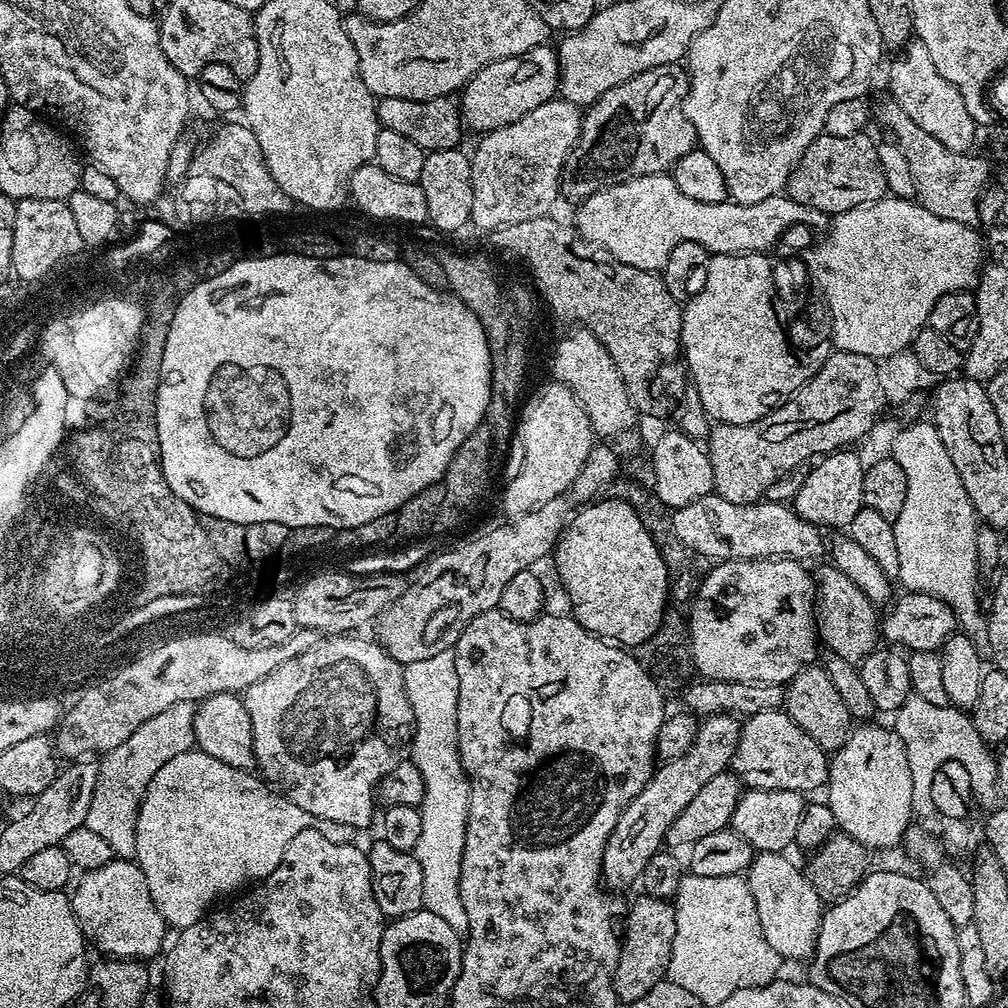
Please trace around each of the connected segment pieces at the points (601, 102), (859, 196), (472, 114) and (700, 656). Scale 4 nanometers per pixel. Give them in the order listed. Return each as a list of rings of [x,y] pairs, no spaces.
[[[683,63],[667,64],[666,66],[654,66],[654,70],[646,70],[642,74],[638,74],[634,78],[630,78],[626,82],[622,82],[622,86],[614,86],[610,90],[606,90],[606,94],[598,97],[594,103],[587,105],[586,111],[583,113],[580,122],[580,133],[574,142],[574,146],[570,150],[570,154],[566,158],[564,168],[560,172],[560,191],[559,195],[564,196],[573,202],[579,202],[594,195],[595,192],[602,188],[608,188],[611,184],[623,184],[626,180],[632,180],[635,176],[650,176],[653,174],[667,173],[678,162],[678,158],[682,158],[682,154],[686,154],[689,150],[697,147],[698,141],[696,131],[690,122],[690,118],[686,118],[684,113],[684,97],[688,94],[688,74]]]
[[[868,134],[850,138],[820,135],[796,163],[786,185],[786,195],[802,206],[829,214],[881,200],[888,192],[888,183],[882,174],[882,162],[878,162],[876,146],[877,141]]]
[[[539,44],[526,54],[502,58],[482,66],[478,74],[468,79],[458,96],[460,114],[465,125],[468,124],[476,134],[493,132],[510,122],[518,122],[522,114],[542,106],[557,95],[560,84],[560,57],[555,47]]]
[[[773,558],[771,560],[725,560],[709,567],[708,577],[702,582],[696,599],[690,605],[688,629],[686,635],[692,650],[692,662],[695,671],[701,677],[709,680],[729,680],[743,684],[782,684],[787,685],[789,680],[809,667],[818,656],[818,621],[816,619],[816,586],[811,571],[807,572],[801,561],[791,558]]]

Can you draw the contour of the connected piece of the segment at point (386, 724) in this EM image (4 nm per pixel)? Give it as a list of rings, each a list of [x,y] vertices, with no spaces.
[[[336,634],[331,638],[321,639],[320,643],[306,650],[306,654],[298,654],[288,662],[282,662],[278,670],[266,674],[266,678],[254,682],[254,686],[250,686],[242,693],[246,714],[250,714],[250,730],[254,734],[256,755],[255,767],[259,775],[277,792],[281,792],[290,802],[294,802],[294,806],[302,806],[302,810],[306,810],[306,814],[310,814],[317,821],[329,820],[332,824],[345,824],[348,828],[364,828],[371,822],[372,811],[378,808],[380,779],[390,774],[390,770],[394,770],[394,766],[398,766],[398,762],[402,762],[409,755],[413,725],[412,707],[406,698],[403,667],[394,658],[390,658],[390,654],[381,648],[379,643],[371,639],[355,640],[356,638],[352,634]]]

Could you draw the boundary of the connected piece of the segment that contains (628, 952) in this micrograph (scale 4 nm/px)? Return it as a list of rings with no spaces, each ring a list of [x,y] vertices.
[[[638,895],[636,901],[631,901],[626,912],[620,942],[620,957],[614,970],[612,989],[616,992],[617,1001],[621,1005],[630,1006],[642,994],[654,990],[658,982],[665,979],[670,966],[670,954],[674,950],[674,934],[676,933],[676,905],[671,899],[663,900]]]

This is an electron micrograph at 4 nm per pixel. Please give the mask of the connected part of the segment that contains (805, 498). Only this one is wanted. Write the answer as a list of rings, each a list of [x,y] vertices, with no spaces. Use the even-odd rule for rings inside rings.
[[[841,450],[823,457],[819,463],[810,467],[808,477],[796,494],[794,507],[798,515],[824,530],[847,529],[848,524],[854,522],[854,514],[864,507],[862,482],[865,467],[865,461],[860,461],[852,450]]]

